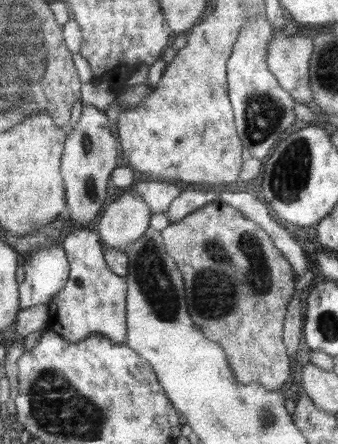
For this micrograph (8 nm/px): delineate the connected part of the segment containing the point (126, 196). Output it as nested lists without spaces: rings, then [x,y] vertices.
[[[132,188],[125,189],[101,212],[97,232],[107,247],[125,251],[125,247],[146,234],[151,215],[146,201]]]

